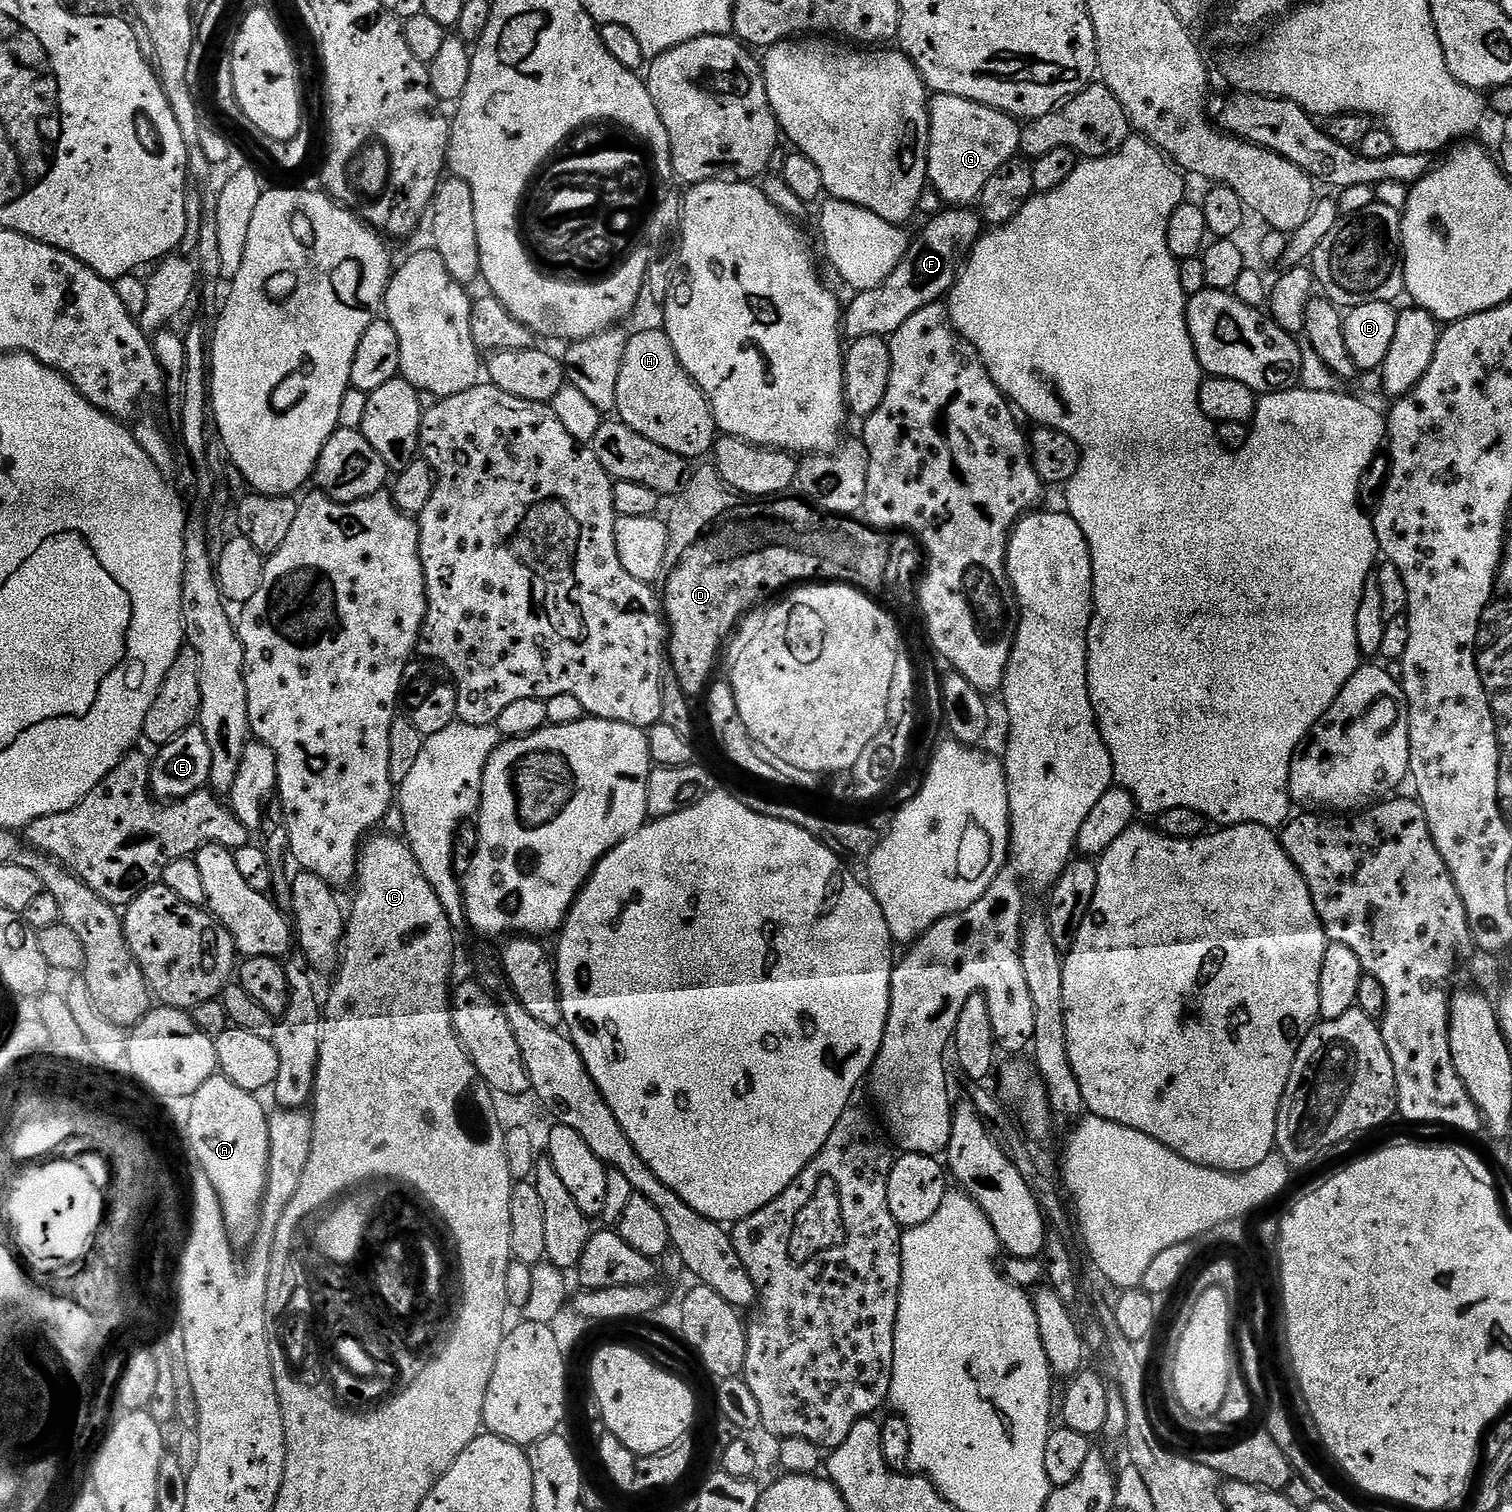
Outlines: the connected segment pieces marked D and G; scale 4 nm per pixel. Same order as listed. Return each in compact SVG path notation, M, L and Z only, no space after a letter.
M768 498L763 502L748 502L745 508L738 506L729 511L723 521L724 528L717 532L706 531L700 541L692 544L667 573L668 581L667 576L663 581L664 596L662 592L662 612L666 617L667 632L666 660L672 663L675 683L680 685L685 696L700 698L705 695L713 679L712 667L716 664L716 655L719 652L721 655L726 641L735 633L740 621L789 586L801 582L839 582L860 589L884 606L917 603L918 577L922 572L922 549L919 543L907 544L904 540L895 540L892 537L895 535L874 528L863 519L825 515L821 509L803 499L788 499Z
M957 96L931 97L928 106L928 184L948 206L977 203L990 178L1020 152L1021 125L1006 112Z

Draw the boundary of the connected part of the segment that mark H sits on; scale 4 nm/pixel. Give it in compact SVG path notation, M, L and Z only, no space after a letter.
M659 327L644 328L641 332L633 331L629 335L626 354L622 354L622 370L618 370L618 394L614 412L623 424L630 426L630 430L638 430L642 438L658 442L658 446L684 457L688 462L699 456L707 457L718 439L716 419L708 400L700 387L692 381L690 374L686 374L678 362L678 354L674 354L670 338Z

